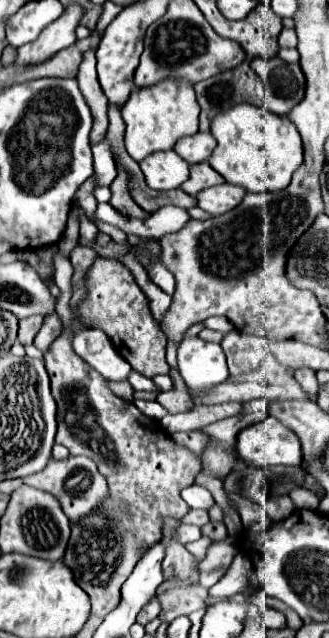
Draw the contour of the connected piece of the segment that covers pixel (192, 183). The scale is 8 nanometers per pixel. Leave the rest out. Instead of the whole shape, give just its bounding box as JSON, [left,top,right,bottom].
[182,162,224,196]

